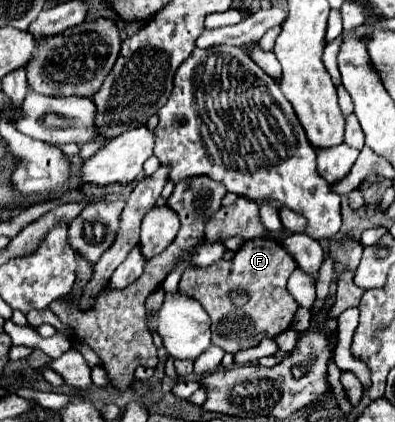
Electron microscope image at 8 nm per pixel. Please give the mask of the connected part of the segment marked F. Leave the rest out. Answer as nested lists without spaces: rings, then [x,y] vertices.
[[[253,238],[231,260],[219,260],[211,268],[189,268],[179,282],[179,292],[199,300],[209,314],[213,344],[235,354],[237,350],[257,346],[263,338],[275,338],[289,328],[297,302],[285,286],[295,266],[295,260],[279,242]]]

